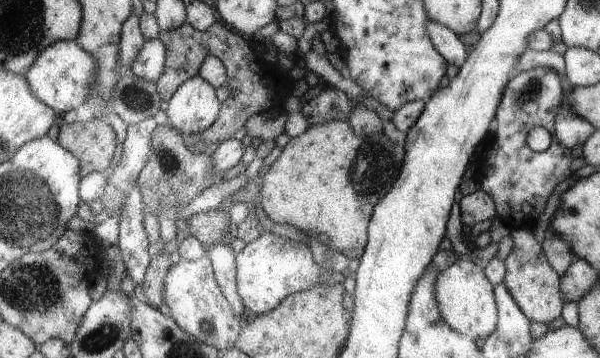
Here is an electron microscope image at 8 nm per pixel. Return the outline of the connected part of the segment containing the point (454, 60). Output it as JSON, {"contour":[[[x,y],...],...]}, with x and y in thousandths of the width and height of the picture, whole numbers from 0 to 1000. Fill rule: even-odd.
{"contour":[[[717,56],[710,67],[710,87],[715,92],[717,115],[722,115],[730,148],[745,170],[750,182],[765,190],[775,170],[777,142],[763,98],[750,78],[745,78],[735,64]]]}

